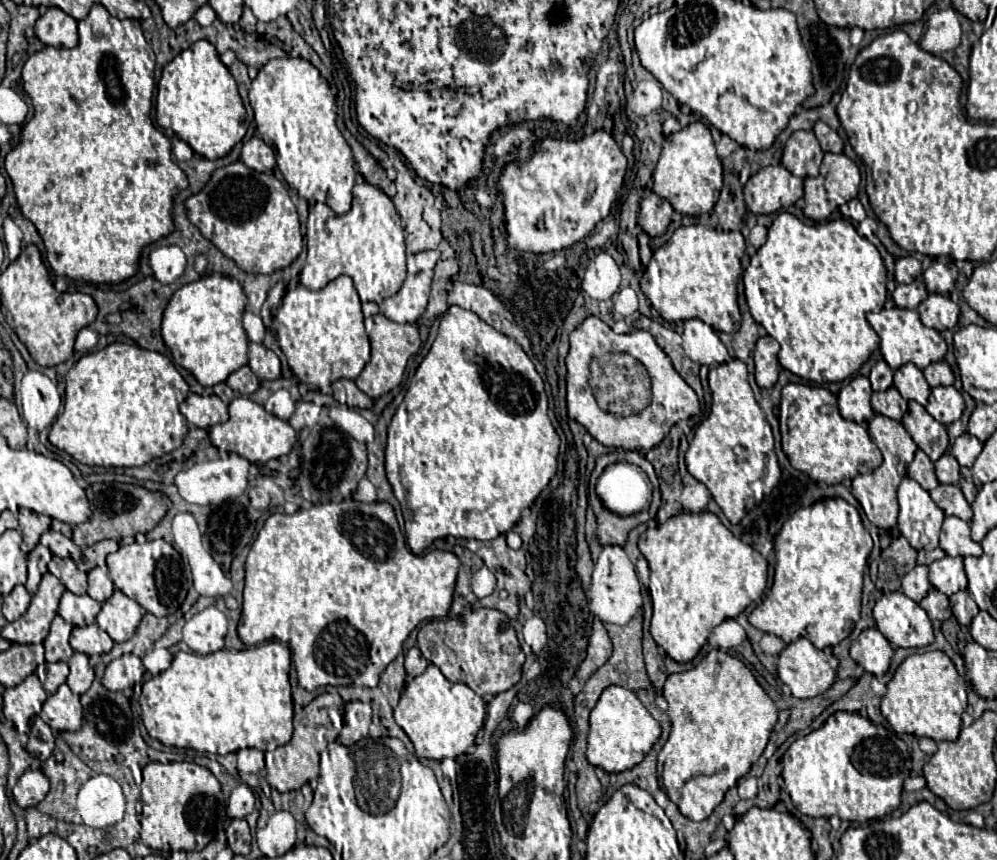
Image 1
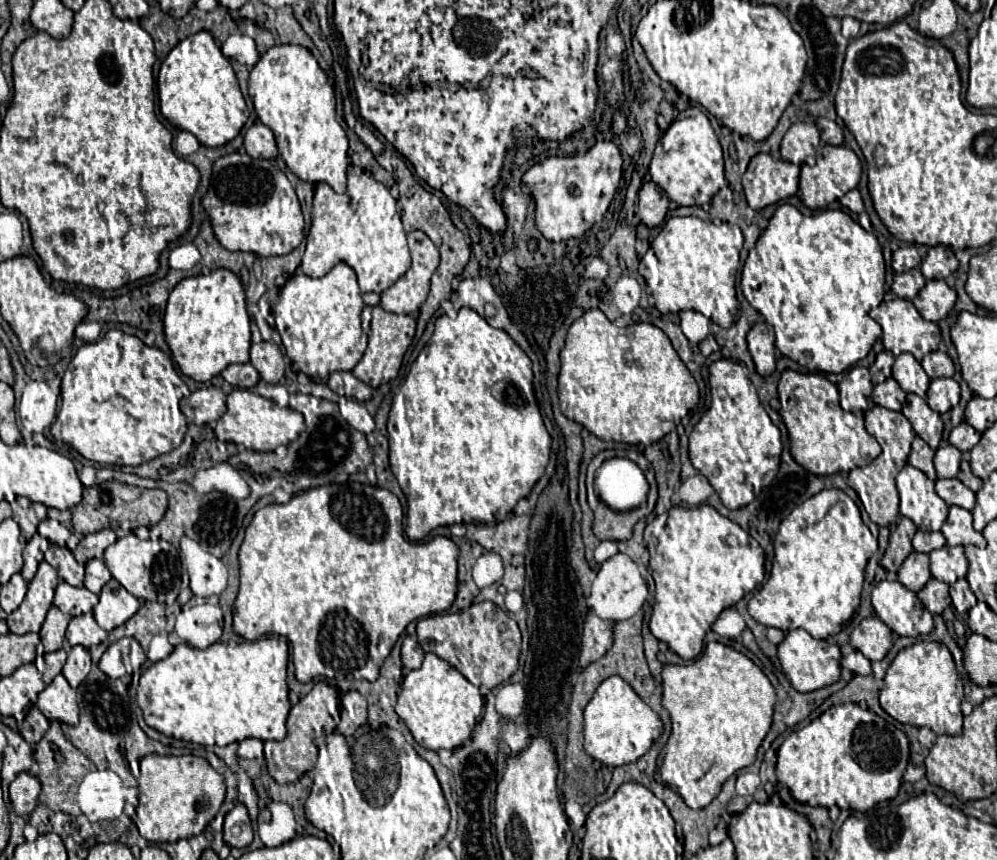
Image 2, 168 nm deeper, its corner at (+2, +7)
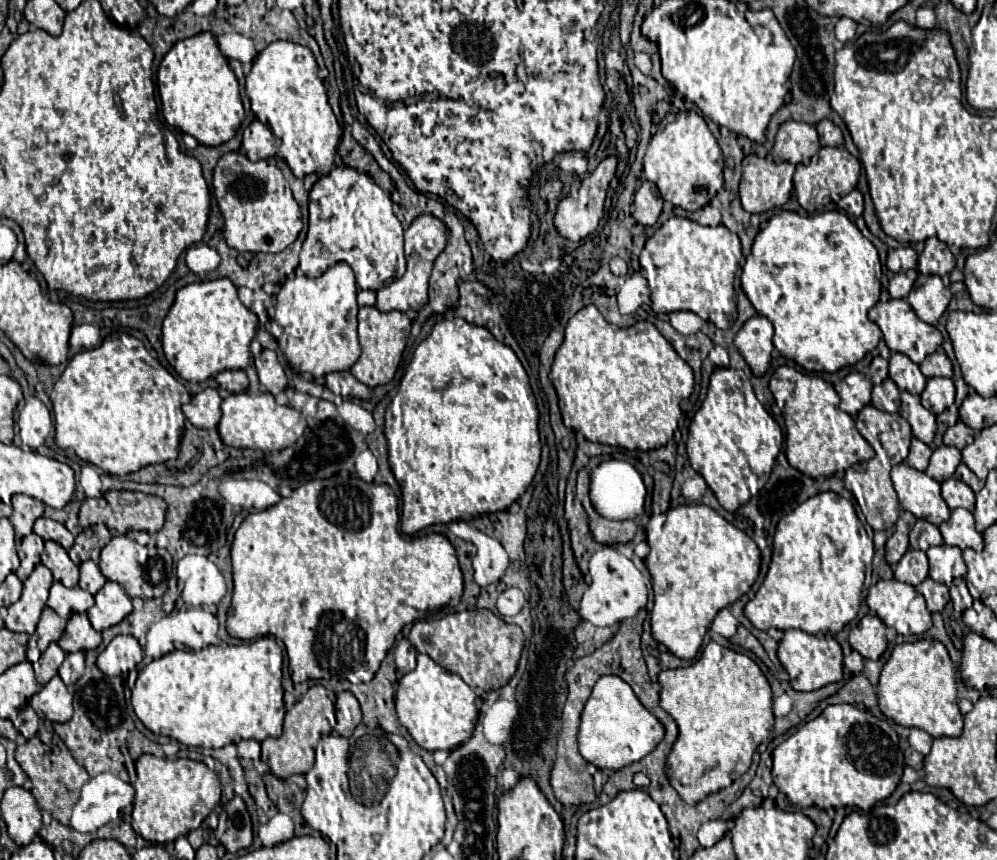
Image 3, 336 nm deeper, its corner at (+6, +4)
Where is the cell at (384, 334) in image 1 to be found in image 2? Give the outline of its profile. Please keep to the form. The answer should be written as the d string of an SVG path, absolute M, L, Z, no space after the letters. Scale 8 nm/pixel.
M379 305L365 306L361 313L361 324L362 330L368 339L367 351L365 351L365 355L361 357L361 361L355 365L355 369L351 373L357 379L365 381L367 385L379 387L379 385L389 383L391 379L397 377L403 355L405 355L405 351L411 345L413 335L415 335L415 317L389 313L389 311L381 309Z

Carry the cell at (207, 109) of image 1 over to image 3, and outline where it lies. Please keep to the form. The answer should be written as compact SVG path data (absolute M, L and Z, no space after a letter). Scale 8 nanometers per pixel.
M211 32L185 38L165 54L157 70L157 88L165 122L185 134L191 134L199 144L225 144L237 134L243 122L237 78Z

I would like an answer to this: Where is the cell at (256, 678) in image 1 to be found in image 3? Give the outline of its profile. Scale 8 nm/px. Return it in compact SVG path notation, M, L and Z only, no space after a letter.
M265 636L247 644L235 646L207 646L199 652L173 650L153 662L149 662L137 676L131 704L137 718L153 734L175 738L185 746L221 748L225 744L237 744L239 740L253 738L263 742L265 738L281 736L285 704L281 688L283 652L275 638Z

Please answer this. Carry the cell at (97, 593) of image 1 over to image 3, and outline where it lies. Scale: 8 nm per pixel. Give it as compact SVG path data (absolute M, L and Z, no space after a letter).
M93 560L81 562L81 580L79 580L79 588L83 588L89 594L95 594L99 588L103 588L103 584L107 582L107 578L101 574L99 566Z

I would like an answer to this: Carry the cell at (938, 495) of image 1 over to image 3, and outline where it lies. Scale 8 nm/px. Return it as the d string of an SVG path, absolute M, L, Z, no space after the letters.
M949 478L949 480L941 482L941 494L943 494L943 500L947 502L947 506L951 510L955 510L955 508L973 510L975 508L973 490L967 484L963 484L963 482L955 480L955 478Z

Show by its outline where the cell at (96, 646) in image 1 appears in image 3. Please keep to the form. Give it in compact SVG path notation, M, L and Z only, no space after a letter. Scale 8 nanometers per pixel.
M73 614L67 622L67 628L57 640L57 644L69 654L69 652L87 652L95 650L101 644L101 634L93 630L89 618L85 614Z

